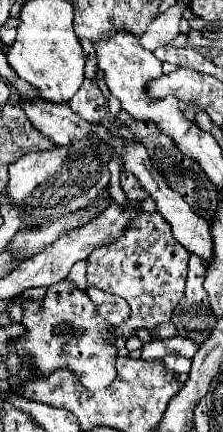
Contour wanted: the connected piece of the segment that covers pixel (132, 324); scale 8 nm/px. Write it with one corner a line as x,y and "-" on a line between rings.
160,213
138,215
116,241
92,251
92,255
86,259
88,285
124,297
132,309
124,327
116,327
118,337
132,337
138,327
152,331
156,325
170,321
180,295
184,295
188,259
188,251
184,251
184,247
172,239
172,229

